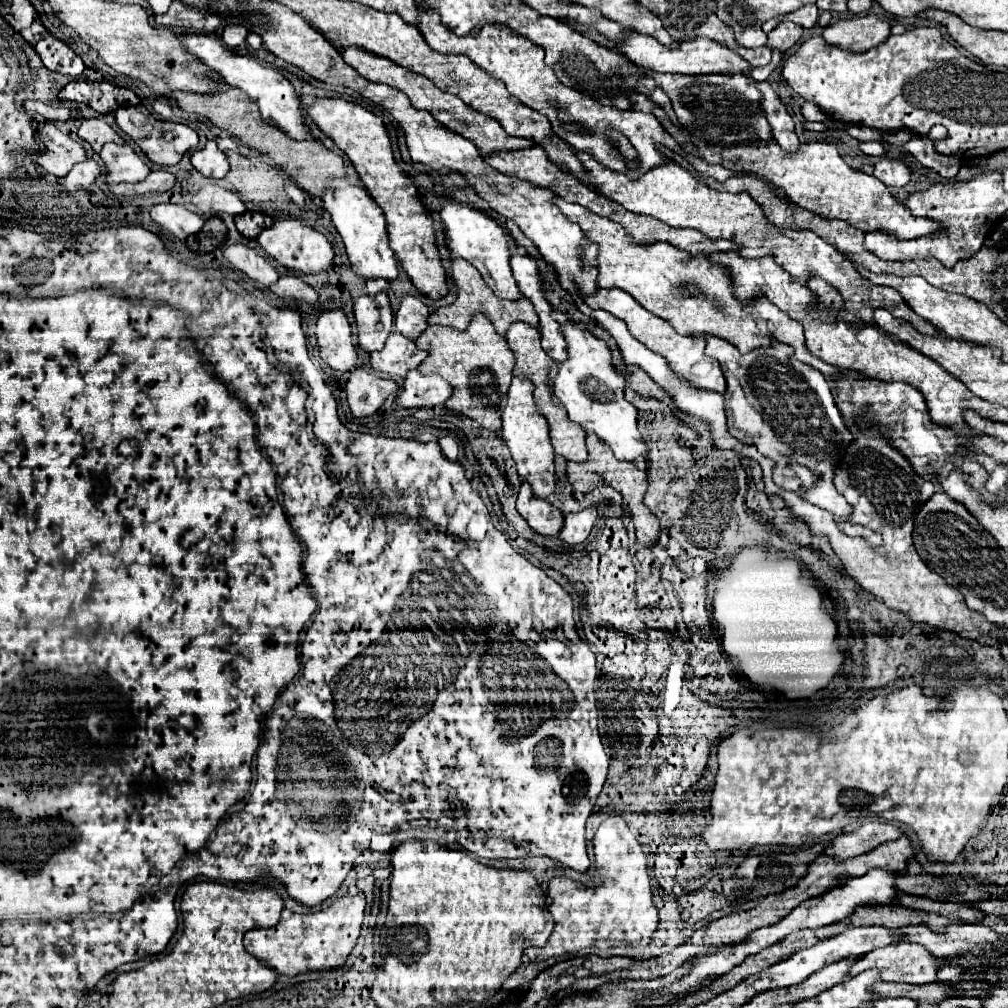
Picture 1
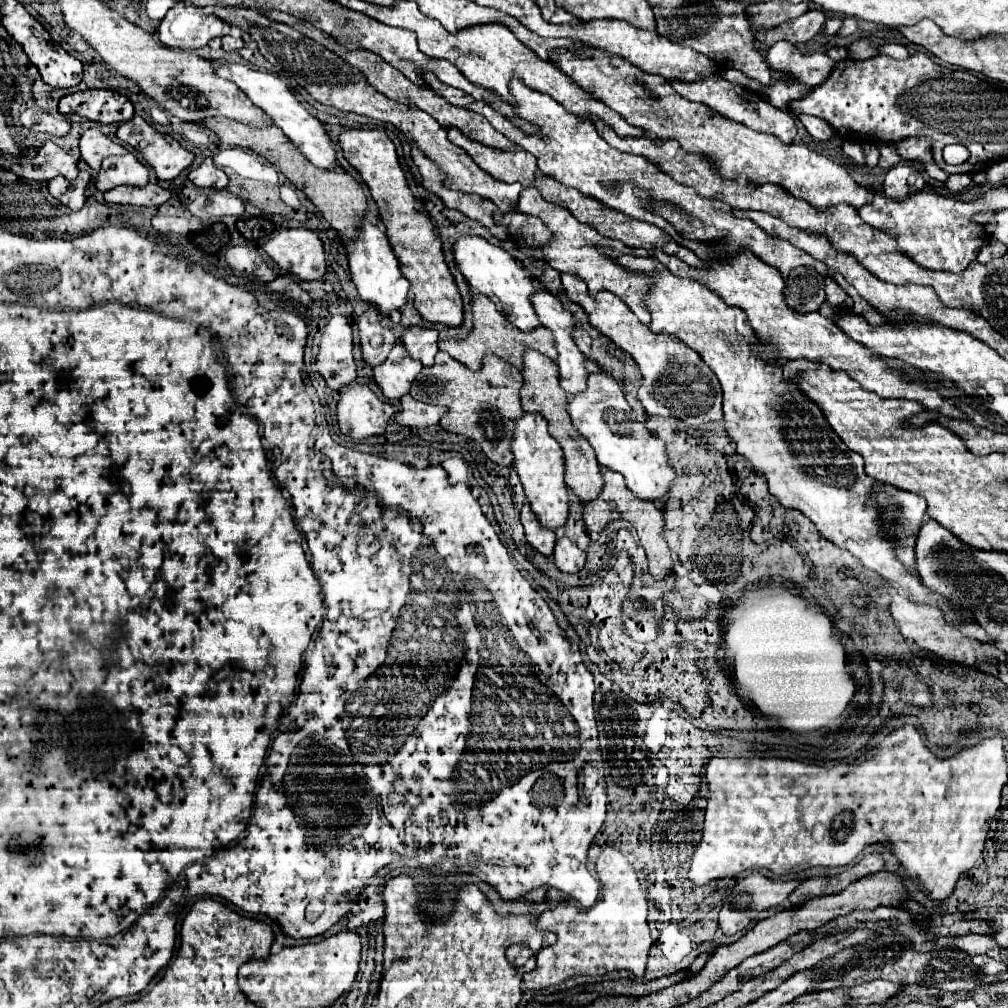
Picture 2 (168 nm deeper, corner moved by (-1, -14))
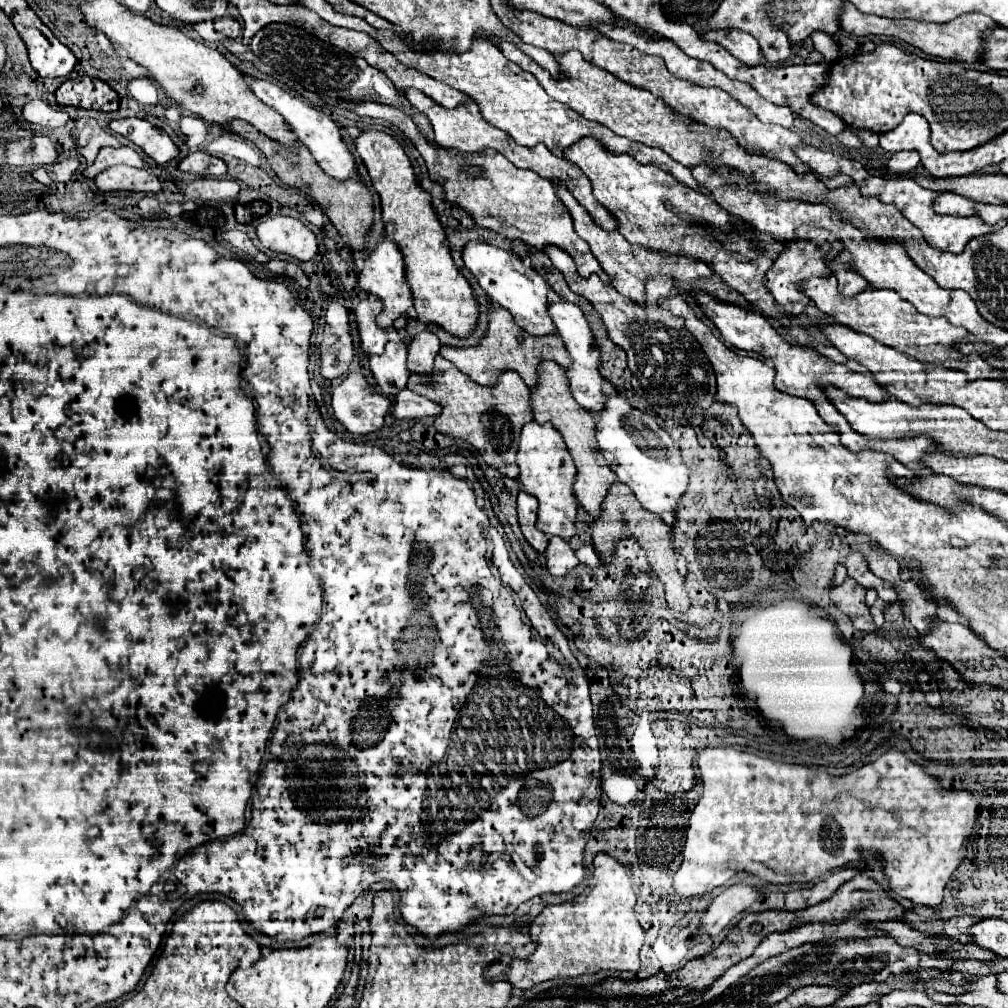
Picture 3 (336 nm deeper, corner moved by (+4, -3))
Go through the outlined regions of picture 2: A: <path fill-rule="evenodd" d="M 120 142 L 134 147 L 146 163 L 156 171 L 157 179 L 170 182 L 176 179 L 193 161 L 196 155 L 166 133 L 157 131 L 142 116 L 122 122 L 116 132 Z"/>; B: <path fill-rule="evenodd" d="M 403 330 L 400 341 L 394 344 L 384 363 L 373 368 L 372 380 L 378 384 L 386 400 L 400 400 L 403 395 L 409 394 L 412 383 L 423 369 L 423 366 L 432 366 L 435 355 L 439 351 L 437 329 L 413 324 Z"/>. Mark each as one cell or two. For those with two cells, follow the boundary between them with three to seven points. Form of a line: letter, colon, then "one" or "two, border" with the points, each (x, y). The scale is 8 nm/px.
A: one
B: two, border (400, 341), (407, 352), (414, 359), (418, 359), (423, 365)

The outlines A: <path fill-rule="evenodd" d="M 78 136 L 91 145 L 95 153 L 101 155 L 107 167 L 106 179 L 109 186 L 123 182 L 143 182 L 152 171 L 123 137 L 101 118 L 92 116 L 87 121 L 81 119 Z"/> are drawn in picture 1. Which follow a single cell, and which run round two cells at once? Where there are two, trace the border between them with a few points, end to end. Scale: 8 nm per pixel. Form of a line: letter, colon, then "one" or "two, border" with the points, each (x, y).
A: two, border (126, 142), (107, 142), (100, 149), (99, 153)

